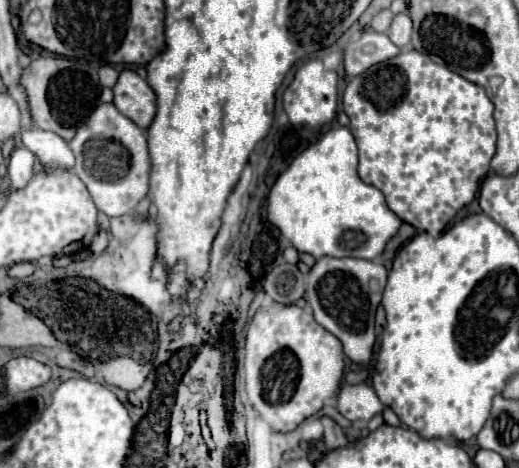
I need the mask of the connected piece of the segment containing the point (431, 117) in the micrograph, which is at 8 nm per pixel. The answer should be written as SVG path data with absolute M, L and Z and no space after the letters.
M404 50L368 68L368 72L354 76L344 90L342 108L350 118L350 132L358 144L358 176L384 194L388 208L402 222L430 236L438 236L456 212L476 198L480 182L488 176L490 160L496 154L494 104L484 88L428 60L428 56L416 50Z

